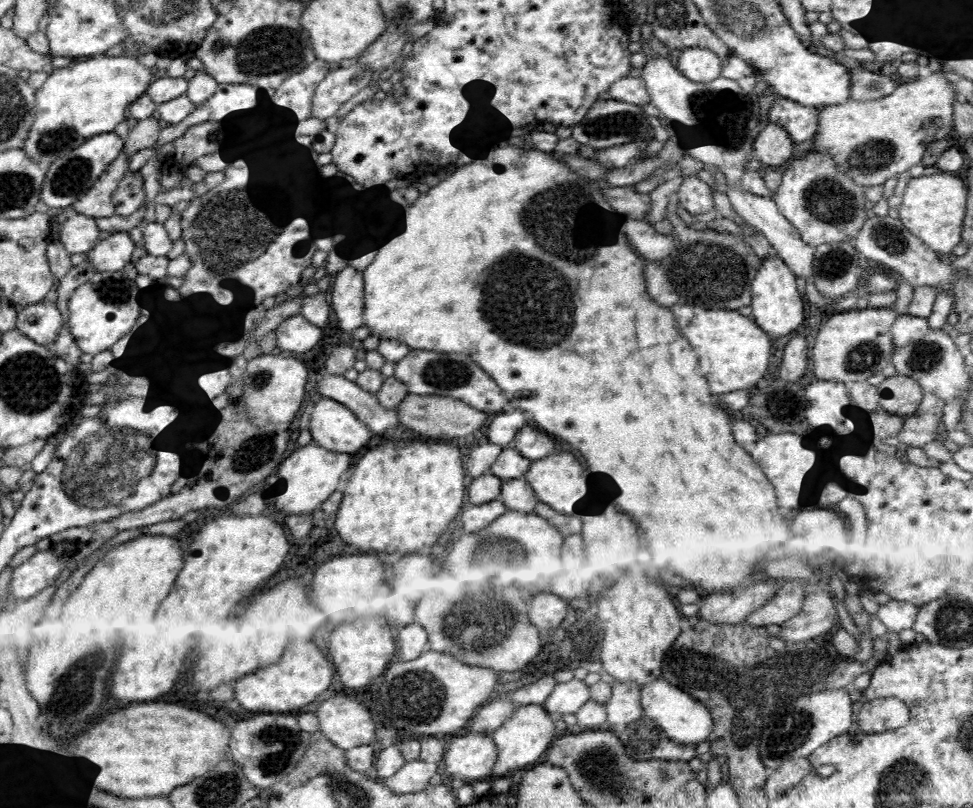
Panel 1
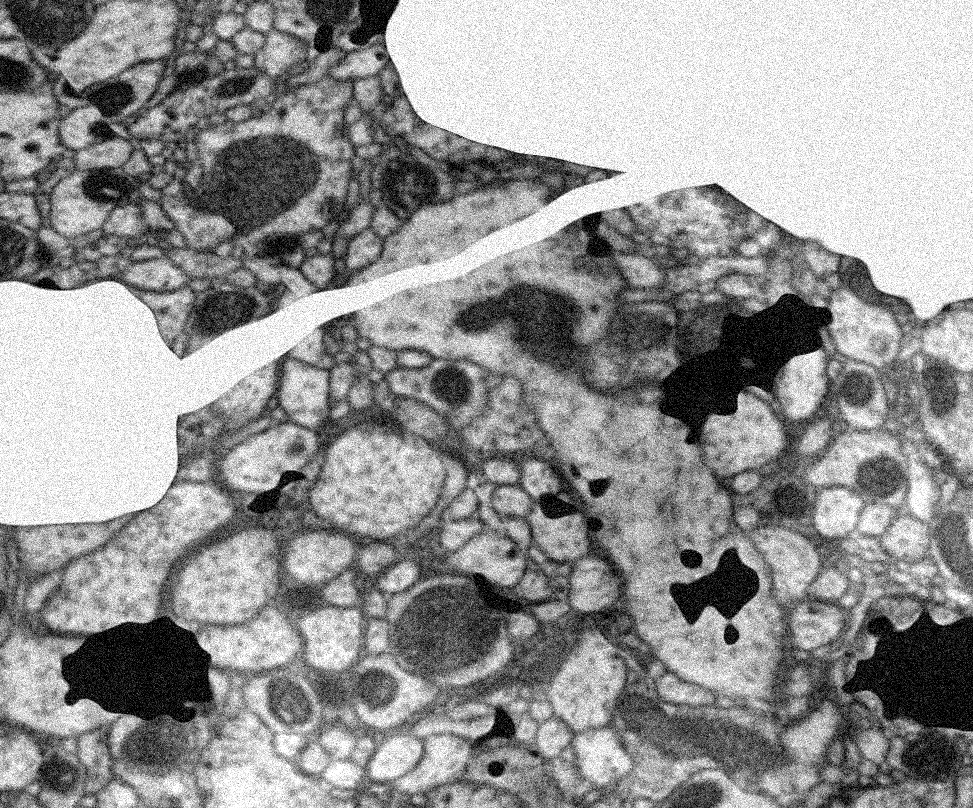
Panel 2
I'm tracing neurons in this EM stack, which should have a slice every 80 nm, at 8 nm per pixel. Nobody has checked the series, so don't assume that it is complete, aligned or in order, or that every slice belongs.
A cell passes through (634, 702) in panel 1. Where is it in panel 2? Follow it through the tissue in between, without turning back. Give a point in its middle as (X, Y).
(550, 736)

